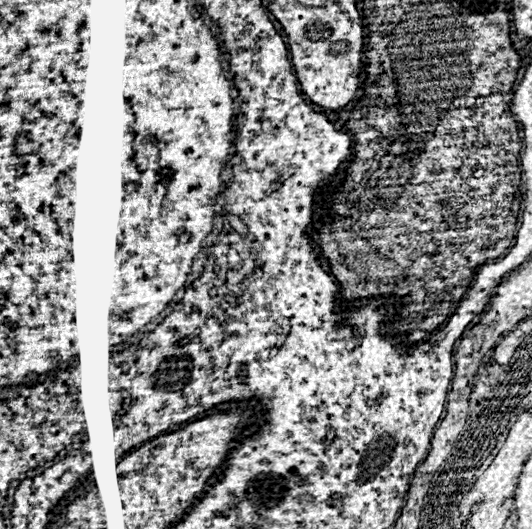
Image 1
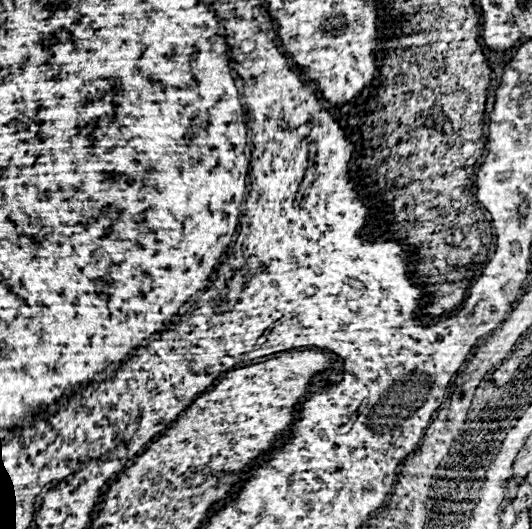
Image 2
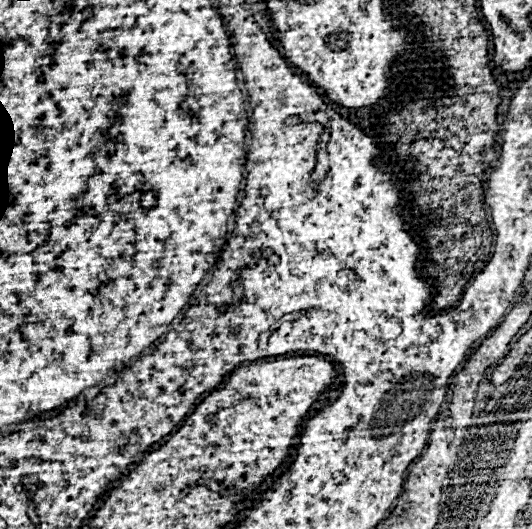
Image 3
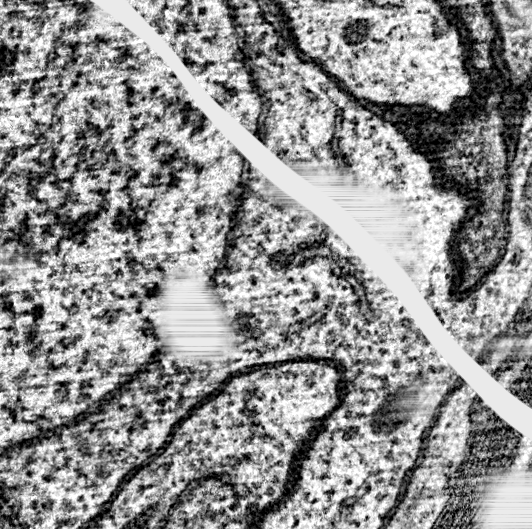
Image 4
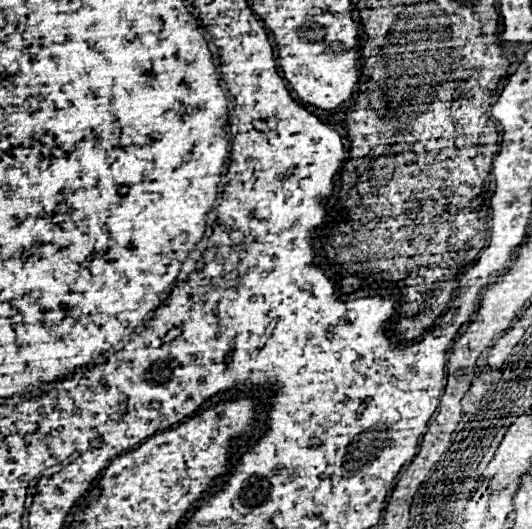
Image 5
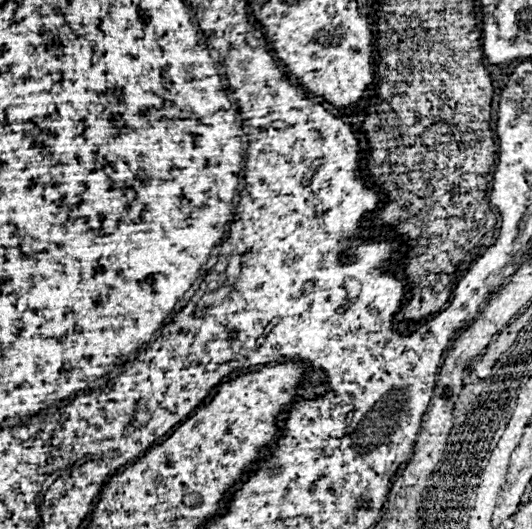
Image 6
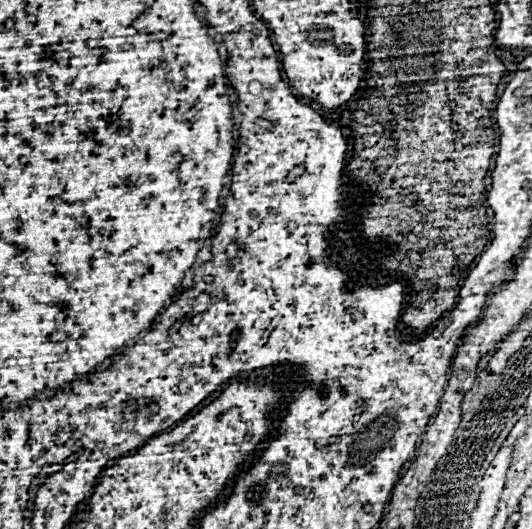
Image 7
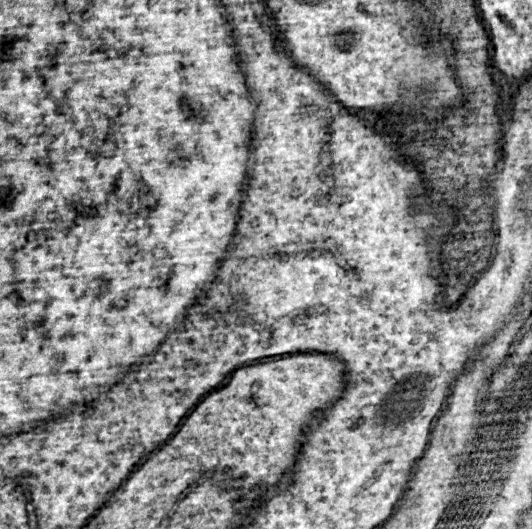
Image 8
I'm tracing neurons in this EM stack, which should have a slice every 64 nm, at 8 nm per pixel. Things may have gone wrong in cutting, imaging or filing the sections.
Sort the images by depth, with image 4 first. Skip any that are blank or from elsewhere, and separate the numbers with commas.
4, 8, 3, 2, 6, 7, 5, 1

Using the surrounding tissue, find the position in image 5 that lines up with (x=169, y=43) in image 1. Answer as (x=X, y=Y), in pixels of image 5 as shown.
(x=152, y=44)

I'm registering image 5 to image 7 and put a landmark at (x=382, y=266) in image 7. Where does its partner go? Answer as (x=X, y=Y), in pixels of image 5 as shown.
(x=382, y=266)

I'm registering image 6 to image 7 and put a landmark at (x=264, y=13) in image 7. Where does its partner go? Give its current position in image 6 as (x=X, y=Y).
(x=260, y=23)

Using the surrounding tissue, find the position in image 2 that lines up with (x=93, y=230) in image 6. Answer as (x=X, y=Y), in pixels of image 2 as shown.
(x=90, y=219)

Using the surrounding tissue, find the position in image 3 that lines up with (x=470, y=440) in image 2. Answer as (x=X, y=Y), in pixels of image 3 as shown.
(x=477, y=437)

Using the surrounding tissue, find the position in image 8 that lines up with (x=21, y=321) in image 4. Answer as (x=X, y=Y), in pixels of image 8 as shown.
(x=31, y=310)

